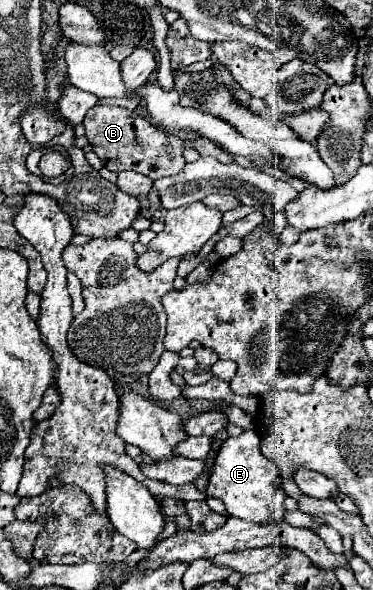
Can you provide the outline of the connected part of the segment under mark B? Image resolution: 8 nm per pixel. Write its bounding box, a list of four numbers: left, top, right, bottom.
[82,104,186,180]

